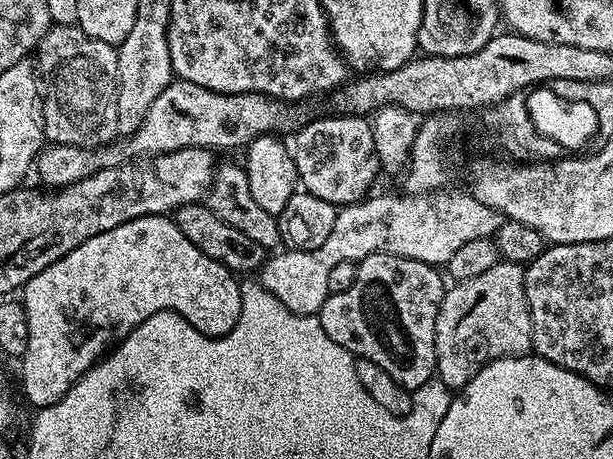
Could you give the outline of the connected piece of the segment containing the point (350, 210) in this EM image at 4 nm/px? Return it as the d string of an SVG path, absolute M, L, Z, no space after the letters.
M440 188L421 194L376 193L361 202L352 202L339 210L337 220L333 220L333 232L329 232L321 248L287 248L282 251L284 254L272 253L258 271L257 281L273 296L277 296L277 300L281 300L289 312L318 315L328 296L329 271L337 264L358 264L365 256L388 254L442 267L449 256L453 256L457 248L469 244L469 240L481 240L496 234L501 221L499 211L481 204L481 200L474 198L466 189L451 189Z

